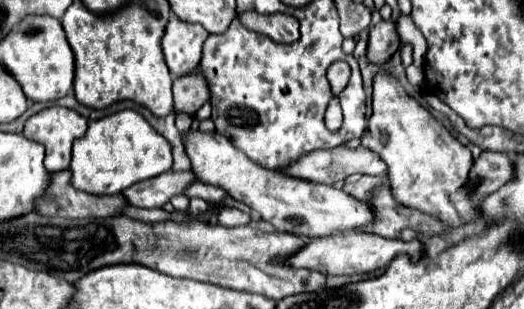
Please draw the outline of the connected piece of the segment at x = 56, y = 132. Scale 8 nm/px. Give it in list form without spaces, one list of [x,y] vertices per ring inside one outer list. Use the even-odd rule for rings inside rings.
[[[53,105],[35,115],[25,123],[23,135],[39,141],[45,147],[47,173],[69,169],[71,145],[75,139],[83,137],[87,131],[87,119],[79,113]]]

